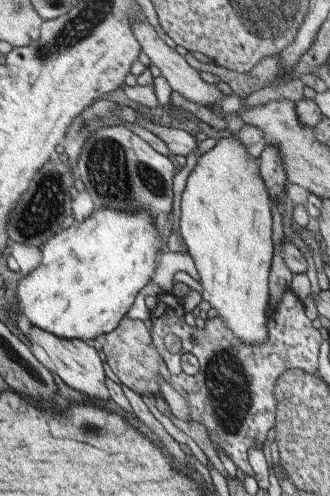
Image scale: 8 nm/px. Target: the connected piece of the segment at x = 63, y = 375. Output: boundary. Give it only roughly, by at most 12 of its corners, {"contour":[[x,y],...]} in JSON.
{"contour":[[30,326],[56,378],[76,394],[108,398],[102,362],[88,342]]}

